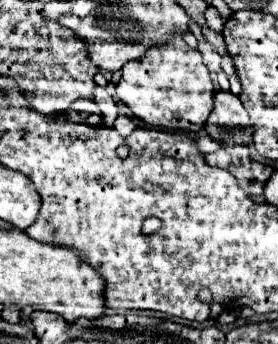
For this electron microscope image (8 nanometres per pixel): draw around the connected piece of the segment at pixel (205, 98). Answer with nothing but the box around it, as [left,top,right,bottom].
[116,38,214,132]

